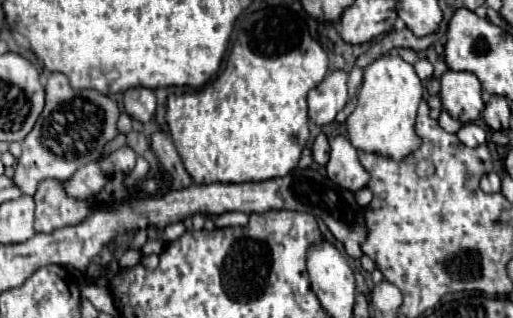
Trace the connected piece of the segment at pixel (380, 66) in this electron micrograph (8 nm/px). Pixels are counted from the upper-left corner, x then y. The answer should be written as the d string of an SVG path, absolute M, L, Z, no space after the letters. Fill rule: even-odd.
M380 56L364 68L364 84L358 94L354 112L346 118L348 140L362 152L378 152L388 158L400 160L412 154L420 146L416 134L416 110L422 100L424 88L414 72L414 66L400 56Z

